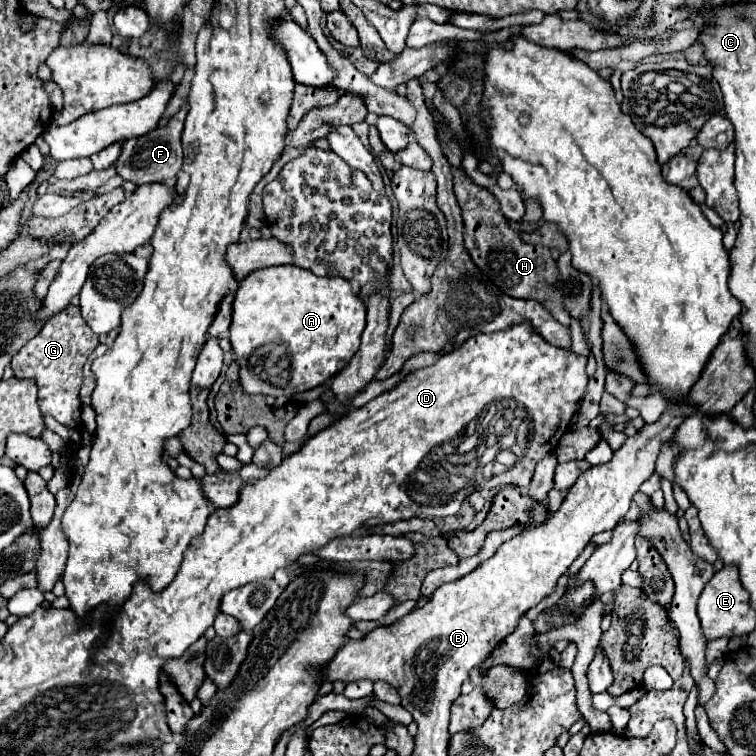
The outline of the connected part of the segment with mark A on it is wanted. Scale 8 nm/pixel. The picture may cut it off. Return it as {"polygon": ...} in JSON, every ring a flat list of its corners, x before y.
{"polygon":[[287,264,287,266,271,266,271,268,263,268,257,270,253,274,249,274,243,282,239,282,239,290,235,292,235,302,233,302,233,322,231,322,231,344,233,344,233,354,237,364,241,366,241,386,245,392,249,394,265,394,265,396,287,396,287,394,297,394,297,392,307,392,311,388,317,388,321,384,325,384,329,378,333,378,337,372,341,372,349,360,355,356,355,352,359,350,361,344,361,332,365,328,365,312,367,306,363,304,363,300,359,296,353,294,353,288,347,280,341,278,319,278,313,272,307,272,299,266]]}

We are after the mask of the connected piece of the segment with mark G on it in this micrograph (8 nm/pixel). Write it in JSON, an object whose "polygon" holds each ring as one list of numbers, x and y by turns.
{"polygon":[[67,306,63,312,53,316,41,332,25,346,19,350,19,354,13,356,11,368,15,370,15,378,31,378,39,384,39,408,43,414,51,414,59,424,67,428,77,428,81,424,81,400,79,400,79,388,83,382,83,366,89,358,89,354,99,346,99,336,95,336,85,320,81,318,81,312,77,306]]}

